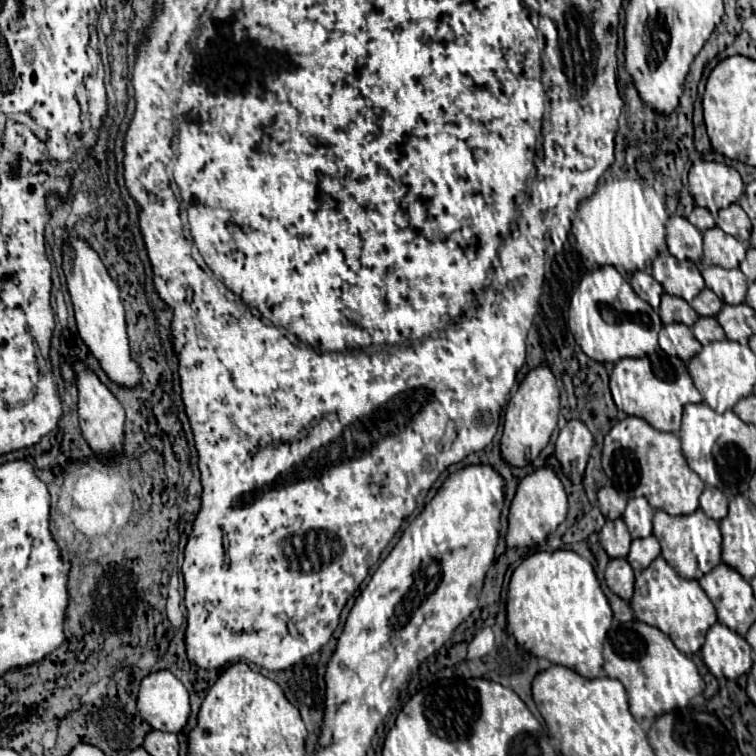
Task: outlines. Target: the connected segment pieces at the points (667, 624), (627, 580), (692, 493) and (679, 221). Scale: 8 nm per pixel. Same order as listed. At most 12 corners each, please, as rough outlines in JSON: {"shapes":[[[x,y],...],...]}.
{"shapes":[[[663,557],[635,577],[631,607],[685,655],[697,653],[715,607]],[[611,559],[605,581],[615,595],[631,601],[633,569]],[[625,417],[603,471],[625,499],[693,513],[705,489],[675,433]],[[685,217],[667,221],[667,247],[677,259],[703,259],[703,237]]]}

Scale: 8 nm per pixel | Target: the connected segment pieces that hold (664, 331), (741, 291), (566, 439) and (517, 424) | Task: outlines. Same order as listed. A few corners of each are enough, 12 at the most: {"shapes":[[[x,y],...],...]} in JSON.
{"shapes":[[[683,323],[663,326],[660,348],[685,363],[701,343]],[[703,269],[705,285],[723,299],[745,301],[749,281],[739,269]],[[571,419],[559,433],[555,455],[575,483],[583,477],[591,433]],[[531,369],[509,399],[501,437],[523,467],[557,427],[561,381]]]}

